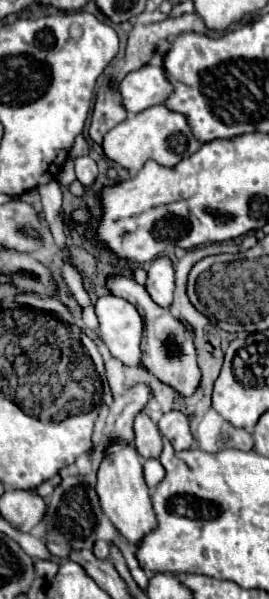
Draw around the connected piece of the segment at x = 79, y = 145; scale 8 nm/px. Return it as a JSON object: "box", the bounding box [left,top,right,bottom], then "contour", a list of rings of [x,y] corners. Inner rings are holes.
{"box":[70,135,90,157],"contour":[[[78,135],[76,141],[74,141],[74,147],[70,149],[70,155],[72,157],[80,157],[80,155],[88,155],[88,151],[90,151],[88,141],[84,139],[84,135]]]}

